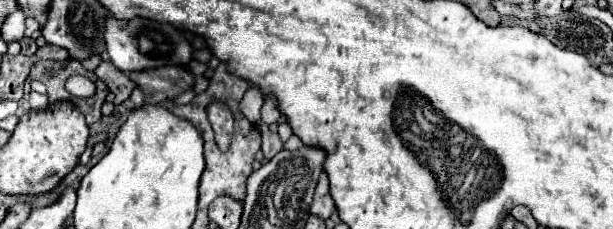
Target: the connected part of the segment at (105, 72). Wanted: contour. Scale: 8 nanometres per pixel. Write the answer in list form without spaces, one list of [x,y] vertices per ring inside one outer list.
[[[100,63],[98,67],[96,67],[96,77],[98,79],[102,79],[106,85],[108,85],[108,89],[114,93],[114,105],[120,105],[120,103],[124,103],[128,97],[130,97],[130,93],[134,91],[134,83],[122,73],[122,71],[118,71],[112,63]]]

